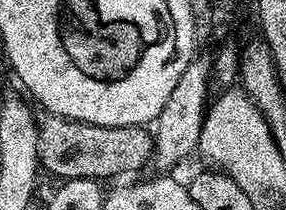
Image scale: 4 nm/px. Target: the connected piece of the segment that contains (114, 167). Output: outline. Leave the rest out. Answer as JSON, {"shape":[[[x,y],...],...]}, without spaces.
{"shape":[[[54,115],[44,116],[39,124],[39,163],[58,179],[72,177],[89,177],[104,179],[103,177],[119,177],[122,173],[135,173],[143,169],[152,160],[155,151],[155,139],[150,128],[141,125],[126,125],[125,127],[105,127],[84,121],[69,121],[66,117]]]}

